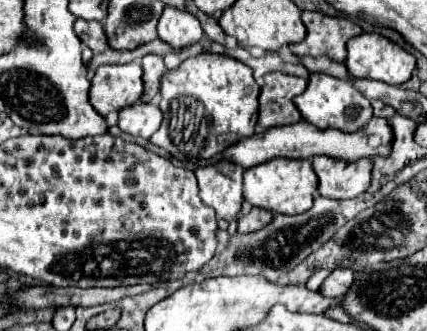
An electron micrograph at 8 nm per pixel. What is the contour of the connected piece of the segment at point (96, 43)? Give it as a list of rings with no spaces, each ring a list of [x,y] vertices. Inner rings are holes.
[[[77,19],[77,21],[75,21],[75,33],[77,33],[77,37],[79,37],[93,53],[105,51],[107,41],[105,41],[105,31],[103,31],[103,27],[101,27],[99,21],[81,21],[81,19]]]

